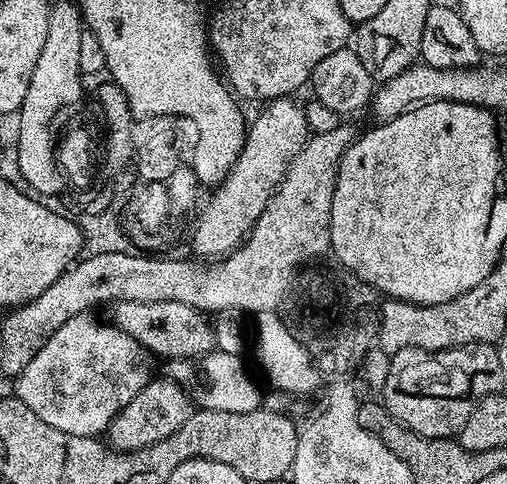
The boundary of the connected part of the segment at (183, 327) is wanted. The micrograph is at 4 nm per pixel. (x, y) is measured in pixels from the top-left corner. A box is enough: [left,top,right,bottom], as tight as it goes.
[111,300,217,360]

